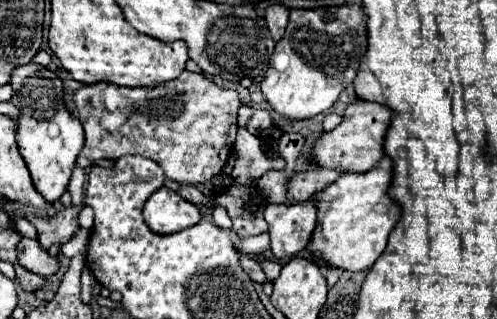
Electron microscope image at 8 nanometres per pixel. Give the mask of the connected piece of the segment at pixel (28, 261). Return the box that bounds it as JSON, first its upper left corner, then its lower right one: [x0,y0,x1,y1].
[17,237,59,277]

